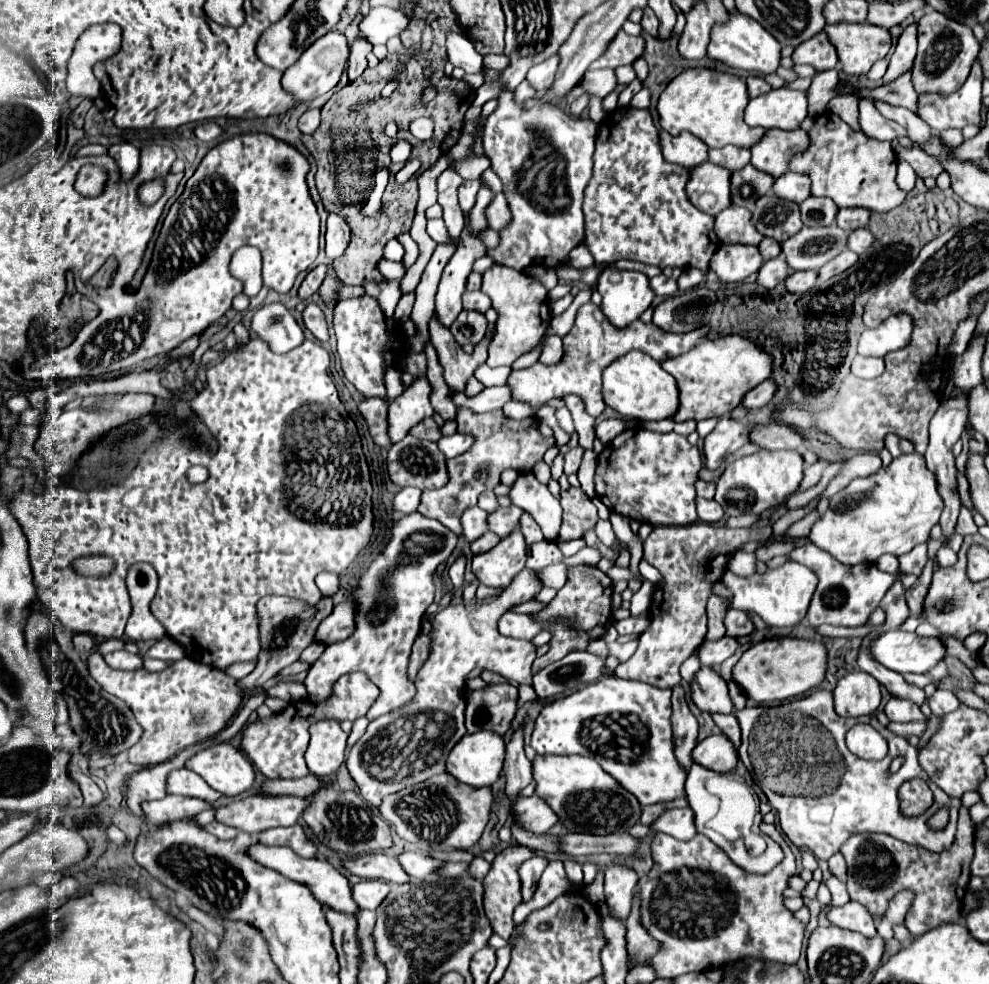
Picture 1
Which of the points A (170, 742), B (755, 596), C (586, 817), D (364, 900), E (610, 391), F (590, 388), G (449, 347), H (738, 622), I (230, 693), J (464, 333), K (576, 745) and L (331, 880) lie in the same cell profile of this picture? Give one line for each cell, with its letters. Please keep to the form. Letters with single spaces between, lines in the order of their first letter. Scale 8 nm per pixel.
A I
B
C
D
E
F
G
H
J
K
L

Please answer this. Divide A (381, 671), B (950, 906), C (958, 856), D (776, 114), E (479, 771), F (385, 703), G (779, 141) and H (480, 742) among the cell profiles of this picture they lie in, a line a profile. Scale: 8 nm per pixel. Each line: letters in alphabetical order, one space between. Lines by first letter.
A F
B C
D
E H
G

